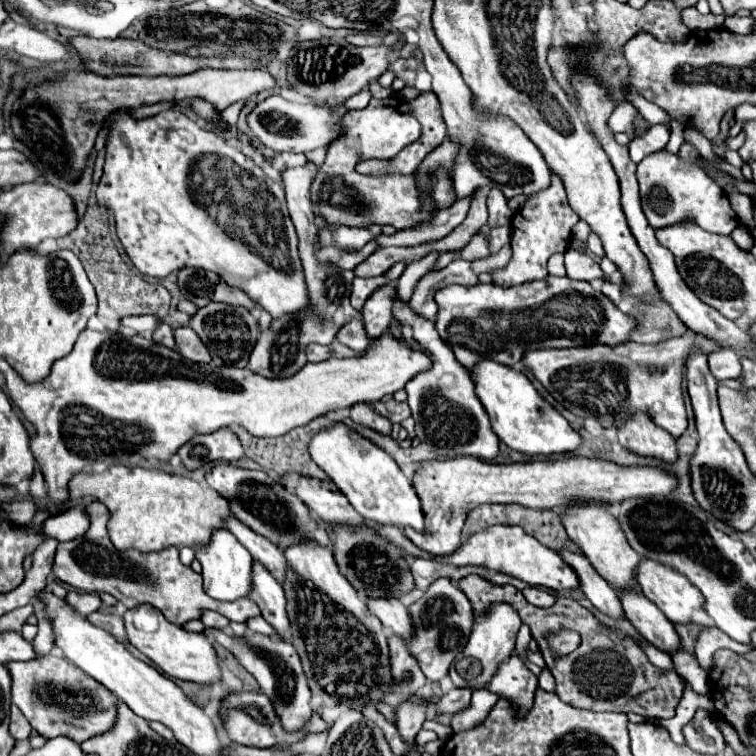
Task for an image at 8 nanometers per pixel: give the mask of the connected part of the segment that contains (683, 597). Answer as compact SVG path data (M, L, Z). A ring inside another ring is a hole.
M641 559L639 567L635 569L635 583L643 591L643 595L653 601L669 621L673 623L691 623L693 609L703 609L703 597L699 595L697 587L679 571L669 565L663 565L653 559Z

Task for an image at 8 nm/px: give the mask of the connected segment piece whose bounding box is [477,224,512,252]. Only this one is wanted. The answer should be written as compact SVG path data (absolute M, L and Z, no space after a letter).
M485 224L481 229L479 229L479 233L484 234L490 237L491 243L496 243L496 252L503 247L503 245L510 243L512 227L511 225L506 225L503 227L492 228L488 224Z

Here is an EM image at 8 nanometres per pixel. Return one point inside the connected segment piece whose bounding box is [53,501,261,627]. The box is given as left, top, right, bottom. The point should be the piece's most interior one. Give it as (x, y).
(91, 563)

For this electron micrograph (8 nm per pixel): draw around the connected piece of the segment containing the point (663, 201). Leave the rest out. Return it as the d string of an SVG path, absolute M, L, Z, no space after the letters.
M665 149L647 155L637 165L637 179L641 187L643 211L655 229L679 225L689 219L709 233L731 235L731 231L739 225L739 219L735 219L735 211L731 211L731 203L725 191L703 169L693 163L685 163Z

